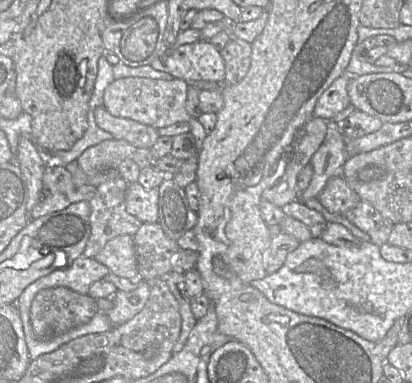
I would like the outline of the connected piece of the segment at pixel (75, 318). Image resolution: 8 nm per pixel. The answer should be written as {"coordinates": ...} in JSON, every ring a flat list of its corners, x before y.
{"coordinates":[[57,286,41,290,34,297,31,308,31,324,39,340,50,341,65,332,81,326,99,312,97,300,89,294,80,294,68,287]]}

